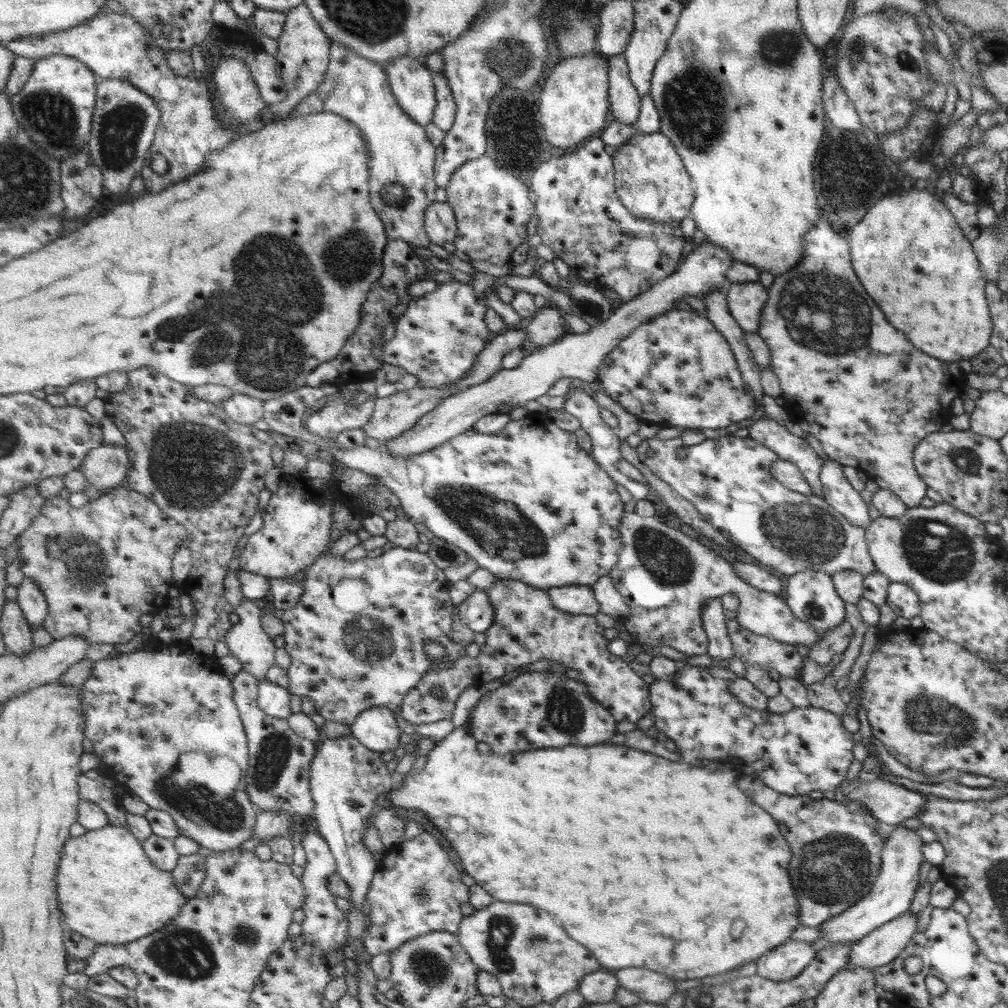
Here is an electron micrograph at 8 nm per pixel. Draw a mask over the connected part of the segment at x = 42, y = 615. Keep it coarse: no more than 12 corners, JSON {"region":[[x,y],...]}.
{"region":[[33,578],[18,588],[17,602],[33,630],[49,616],[48,598]]}

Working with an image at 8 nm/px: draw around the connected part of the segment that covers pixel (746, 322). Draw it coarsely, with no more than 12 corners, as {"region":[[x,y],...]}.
{"region":[[758,281],[726,284],[727,311],[757,332],[767,299]]}

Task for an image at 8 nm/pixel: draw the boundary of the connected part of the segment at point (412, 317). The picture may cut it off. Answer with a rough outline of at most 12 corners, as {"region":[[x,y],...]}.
{"region":[[496,278],[413,298],[383,348],[417,387],[465,380],[497,335]]}

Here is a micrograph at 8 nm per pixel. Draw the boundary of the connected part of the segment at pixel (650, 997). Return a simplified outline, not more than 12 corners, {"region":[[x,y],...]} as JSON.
{"region":[[647,968],[615,973],[641,1001],[665,1005],[675,978]]}

